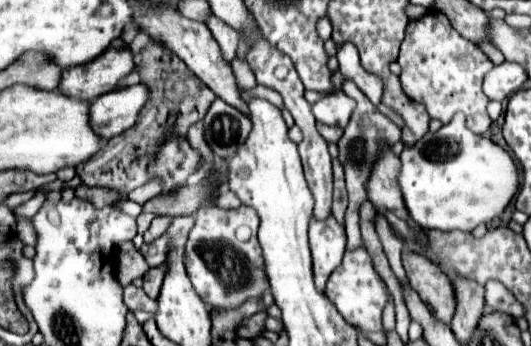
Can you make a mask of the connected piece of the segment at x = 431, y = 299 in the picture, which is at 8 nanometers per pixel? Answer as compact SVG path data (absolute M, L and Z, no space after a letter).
M402 252L402 264L410 286L420 294L422 302L430 306L438 320L450 324L456 308L450 278L440 270L438 264L432 264L432 260L416 252Z

